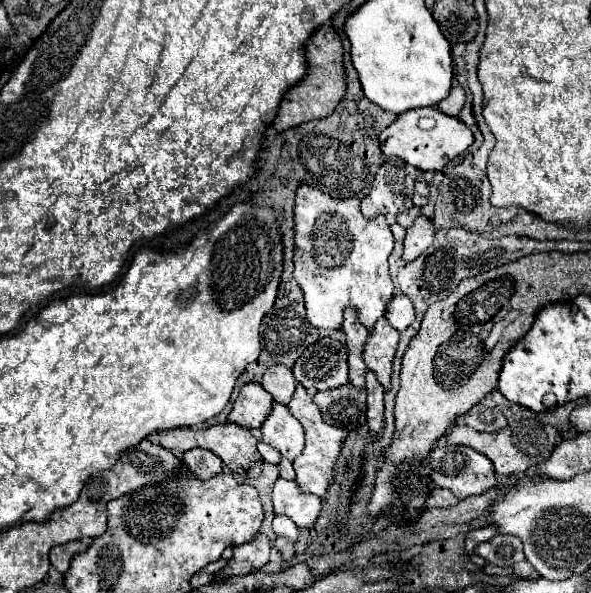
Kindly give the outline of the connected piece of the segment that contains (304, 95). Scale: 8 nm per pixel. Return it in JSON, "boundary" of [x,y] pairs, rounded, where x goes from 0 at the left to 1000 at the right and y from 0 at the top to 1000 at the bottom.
{"boundary":[[[550,35],[543,46],[536,46],[536,52],[519,66],[516,96],[519,96],[519,126],[503,143],[496,143],[492,150],[482,153],[482,160],[472,174],[472,191],[459,207],[459,214],[465,221],[482,221],[482,218],[509,211],[516,204],[550,197],[550,194],[563,191],[563,184],[570,180],[577,164],[584,164],[580,76],[557,35]]]}

